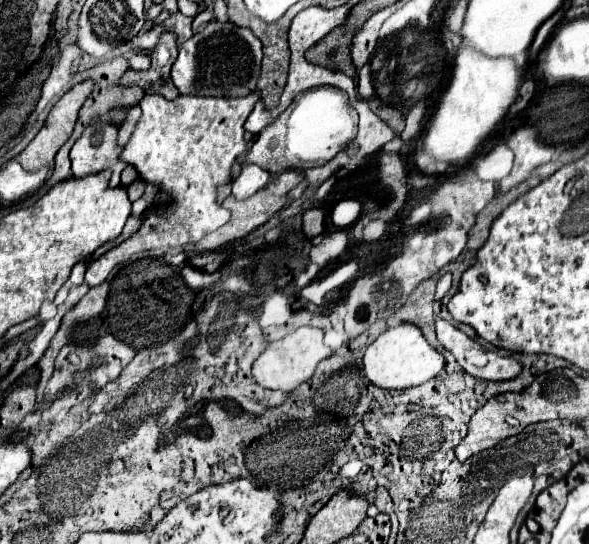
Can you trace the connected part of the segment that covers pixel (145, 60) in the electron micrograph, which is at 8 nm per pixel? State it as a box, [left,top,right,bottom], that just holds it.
[128,54,150,70]

